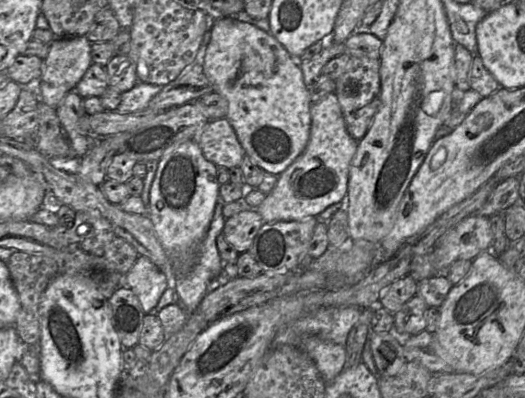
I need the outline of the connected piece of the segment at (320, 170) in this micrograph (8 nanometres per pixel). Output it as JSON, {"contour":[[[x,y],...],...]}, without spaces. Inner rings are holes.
{"contour":[[[336,92],[313,103],[311,119],[310,138],[305,150],[278,176],[276,185],[266,195],[263,202],[257,207],[250,206],[244,199],[225,203],[222,212],[226,219],[244,210],[258,212],[264,222],[318,217],[330,205],[340,202],[345,197],[350,165],[357,150],[358,141],[347,131]]]}

